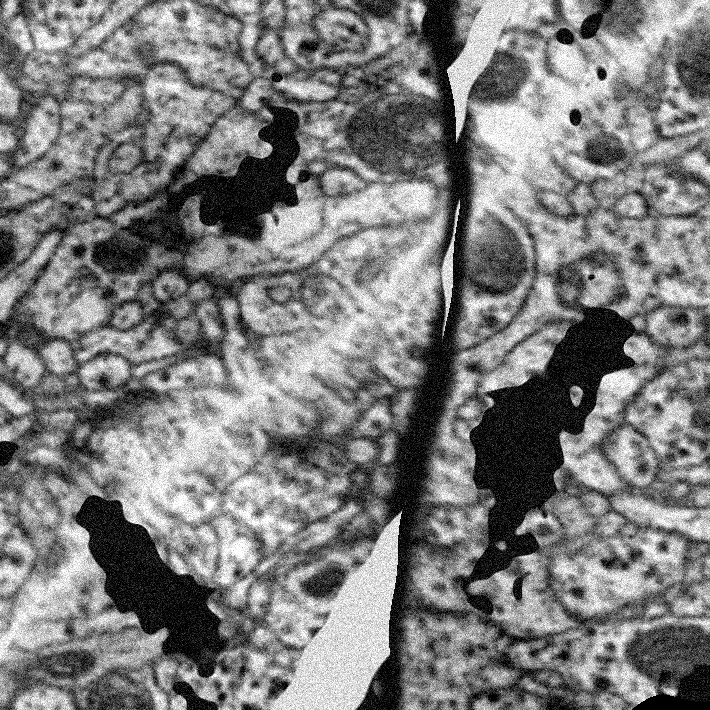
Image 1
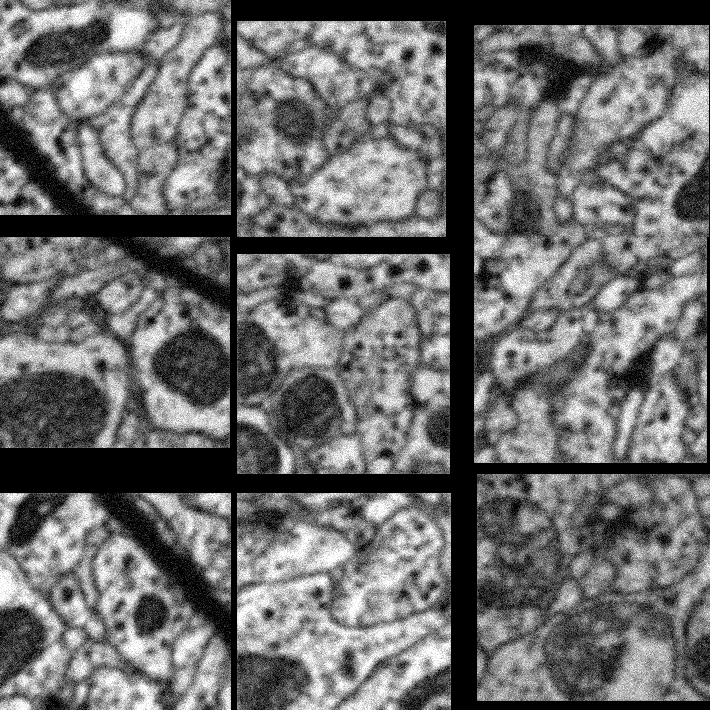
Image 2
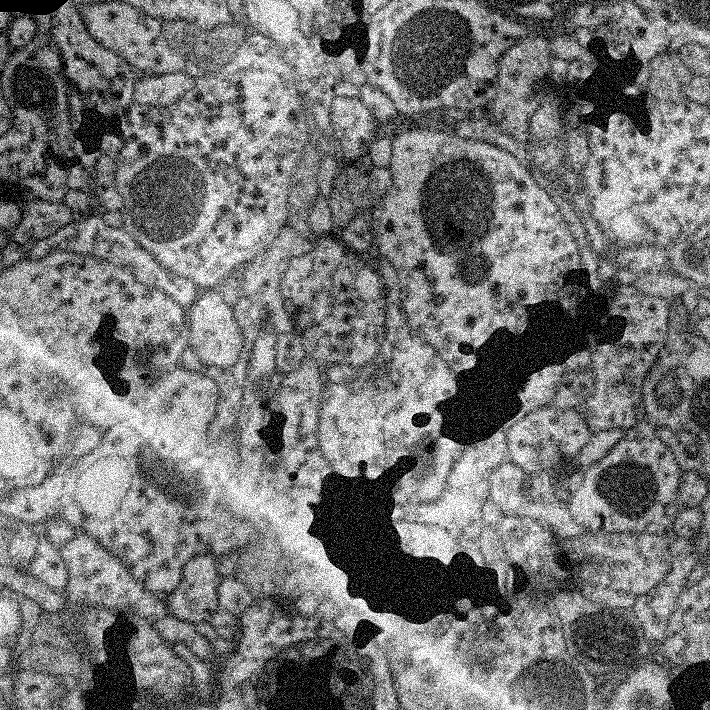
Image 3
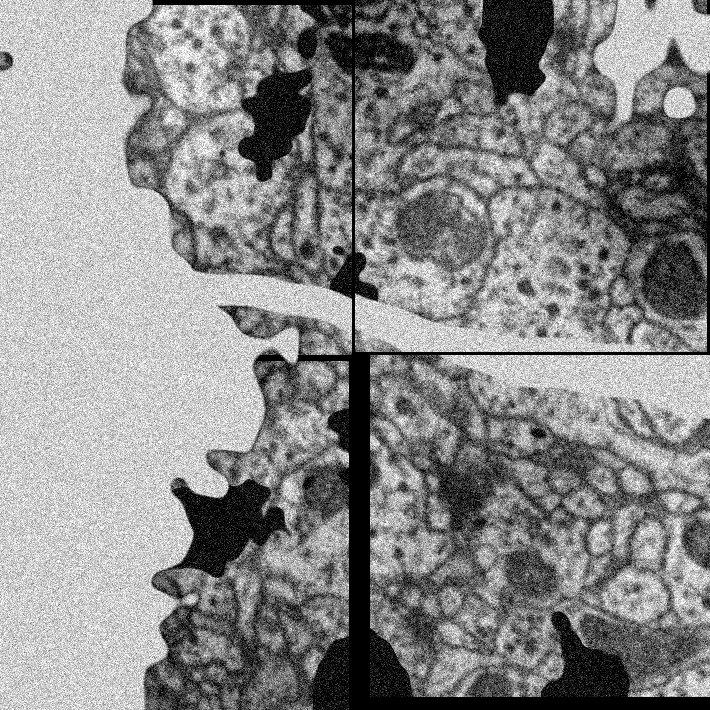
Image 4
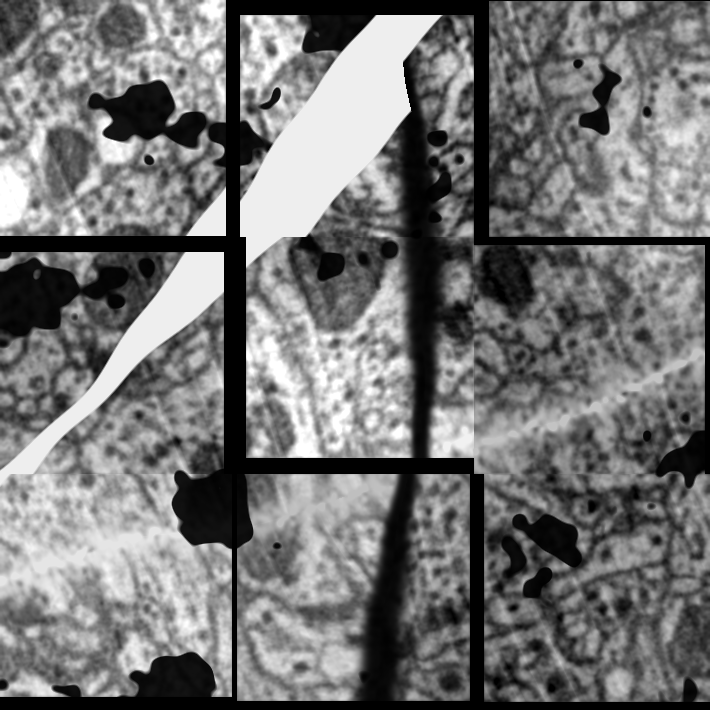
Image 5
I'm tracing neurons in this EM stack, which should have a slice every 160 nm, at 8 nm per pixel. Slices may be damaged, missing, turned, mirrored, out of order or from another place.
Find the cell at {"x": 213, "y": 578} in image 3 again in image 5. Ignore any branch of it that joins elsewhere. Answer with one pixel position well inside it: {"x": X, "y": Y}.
{"x": 547, "y": 201}

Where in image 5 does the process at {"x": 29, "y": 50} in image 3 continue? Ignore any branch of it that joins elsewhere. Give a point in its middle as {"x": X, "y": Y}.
{"x": 620, "y": 603}

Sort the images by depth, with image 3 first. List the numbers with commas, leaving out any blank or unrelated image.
3, 2, 5, 1, 4

